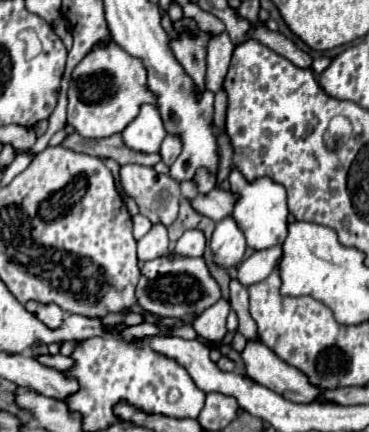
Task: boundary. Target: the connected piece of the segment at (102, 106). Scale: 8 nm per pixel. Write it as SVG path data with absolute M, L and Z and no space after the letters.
M113 40L95 44L75 66L67 98L67 124L71 124L83 138L107 138L119 134L139 114L143 104L157 106L157 96L147 86L147 70L143 62L127 54Z

